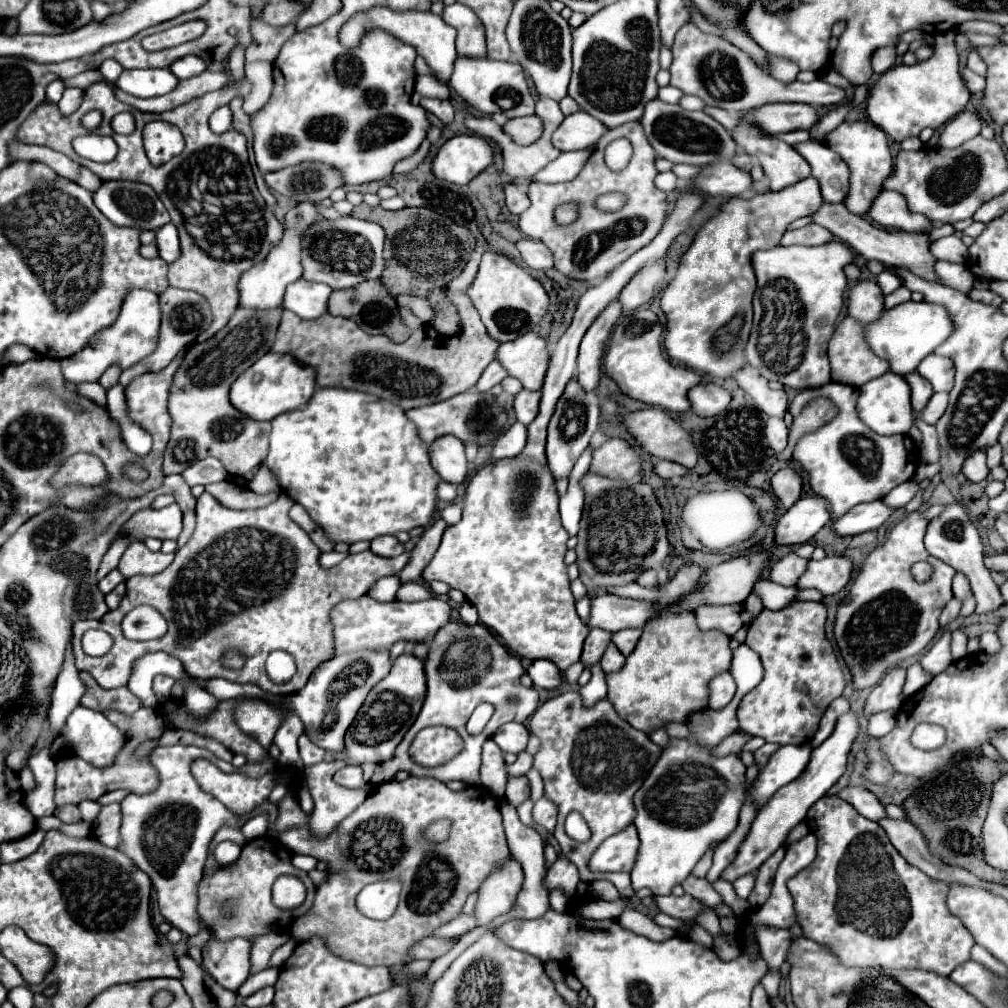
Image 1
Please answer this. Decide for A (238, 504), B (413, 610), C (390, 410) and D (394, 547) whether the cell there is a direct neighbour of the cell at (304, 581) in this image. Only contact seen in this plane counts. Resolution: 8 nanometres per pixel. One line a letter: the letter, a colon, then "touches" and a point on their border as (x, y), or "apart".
A: touches (238, 510)
B: touches (331, 622)
C: touches (288, 495)
D: touches (385, 556)

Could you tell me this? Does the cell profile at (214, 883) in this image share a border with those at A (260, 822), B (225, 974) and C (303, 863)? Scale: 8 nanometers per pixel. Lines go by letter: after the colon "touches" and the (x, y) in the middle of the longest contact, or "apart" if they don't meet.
A: touches (257, 838)
B: touches (230, 940)
C: touches (295, 866)

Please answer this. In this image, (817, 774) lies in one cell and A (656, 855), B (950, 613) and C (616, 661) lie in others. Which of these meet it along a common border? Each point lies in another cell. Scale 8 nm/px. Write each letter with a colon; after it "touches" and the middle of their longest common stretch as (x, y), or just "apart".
A: touches (790, 781)
B: apart
C: apart

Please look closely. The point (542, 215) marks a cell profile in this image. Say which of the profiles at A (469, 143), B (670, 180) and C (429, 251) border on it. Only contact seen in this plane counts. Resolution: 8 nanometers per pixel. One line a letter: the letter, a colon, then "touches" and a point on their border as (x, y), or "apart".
A: apart
B: touches (656, 185)
C: apart

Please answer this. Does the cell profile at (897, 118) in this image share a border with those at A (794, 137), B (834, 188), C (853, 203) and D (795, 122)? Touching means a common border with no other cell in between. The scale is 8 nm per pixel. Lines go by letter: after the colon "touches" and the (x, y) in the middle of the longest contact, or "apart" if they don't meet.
A: apart
B: apart
C: touches (880, 129)
D: apart

